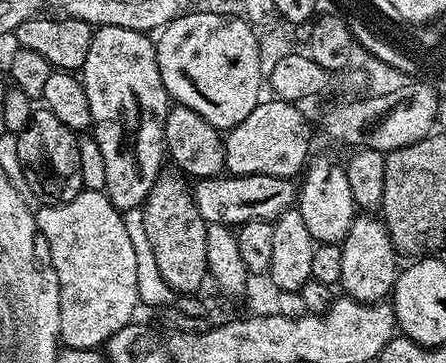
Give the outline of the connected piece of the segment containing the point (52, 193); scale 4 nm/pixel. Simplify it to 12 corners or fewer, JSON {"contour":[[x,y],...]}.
{"contour":[[45,108],[19,132],[28,191],[47,206],[84,189],[79,135]]}

